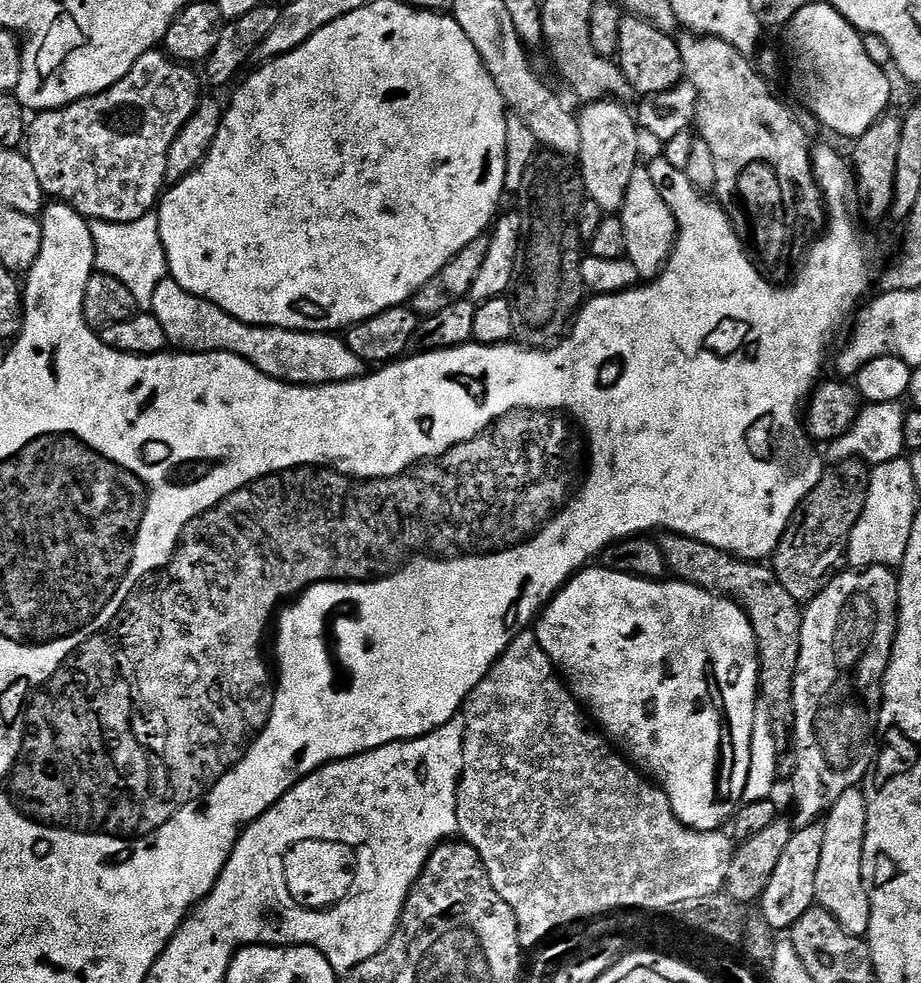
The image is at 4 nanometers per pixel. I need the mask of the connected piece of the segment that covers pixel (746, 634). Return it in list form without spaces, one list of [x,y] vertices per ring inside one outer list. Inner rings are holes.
[[[585,566],[569,576],[568,581],[560,587],[559,592],[545,603],[535,621],[537,624],[534,625],[538,642],[562,673],[563,679],[572,689],[572,695],[590,713],[591,719],[617,745],[624,744],[623,751],[649,777],[655,778],[660,787],[668,793],[677,818],[688,828],[697,828],[704,832],[723,829],[724,823],[727,825],[738,809],[736,804],[728,804],[731,802],[732,796],[743,797],[746,790],[746,778],[750,774],[750,742],[758,707],[759,658],[755,630],[748,620],[748,613],[735,599],[724,594],[717,594],[709,588],[701,588],[696,584],[688,583],[687,580],[679,578],[648,579],[630,572],[620,572],[611,566],[592,567],[596,566]]]

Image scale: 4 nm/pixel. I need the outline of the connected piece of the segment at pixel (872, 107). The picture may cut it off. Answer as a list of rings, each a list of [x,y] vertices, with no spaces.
[[[814,2],[798,14],[794,14],[790,25],[792,31],[792,56],[796,59],[796,72],[800,75],[800,84],[808,95],[811,115],[815,116],[821,125],[824,124],[832,132],[840,136],[858,138],[866,134],[866,130],[879,116],[889,111],[888,99],[892,96],[892,84],[883,67],[871,60],[870,54],[864,48],[864,36],[837,8],[831,3]]]

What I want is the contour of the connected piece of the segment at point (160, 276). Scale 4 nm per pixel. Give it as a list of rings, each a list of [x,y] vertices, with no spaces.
[[[149,214],[128,223],[93,220],[89,228],[95,244],[95,269],[125,282],[134,294],[137,309],[151,311],[154,293],[169,273],[168,259],[165,258],[165,248],[161,242],[159,217]]]

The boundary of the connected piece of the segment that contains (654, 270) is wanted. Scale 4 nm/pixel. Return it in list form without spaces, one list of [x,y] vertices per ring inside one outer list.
[[[639,166],[634,170],[629,189],[626,190],[624,205],[618,215],[626,230],[626,259],[634,262],[641,278],[659,276],[676,247],[678,225],[671,206],[658,190],[658,186],[654,186],[654,178],[648,173],[647,167]]]

